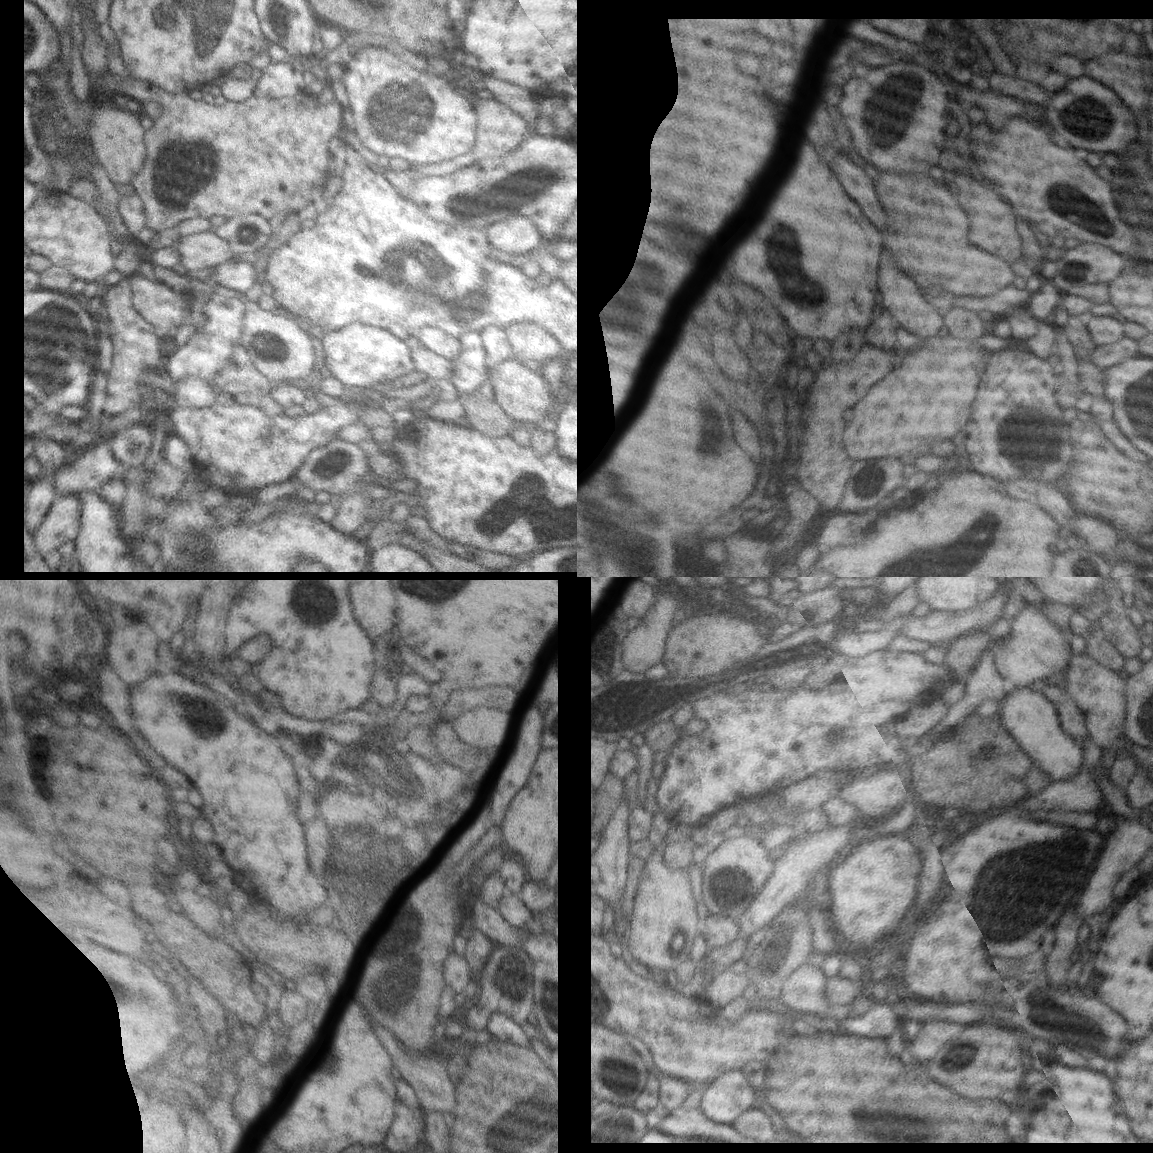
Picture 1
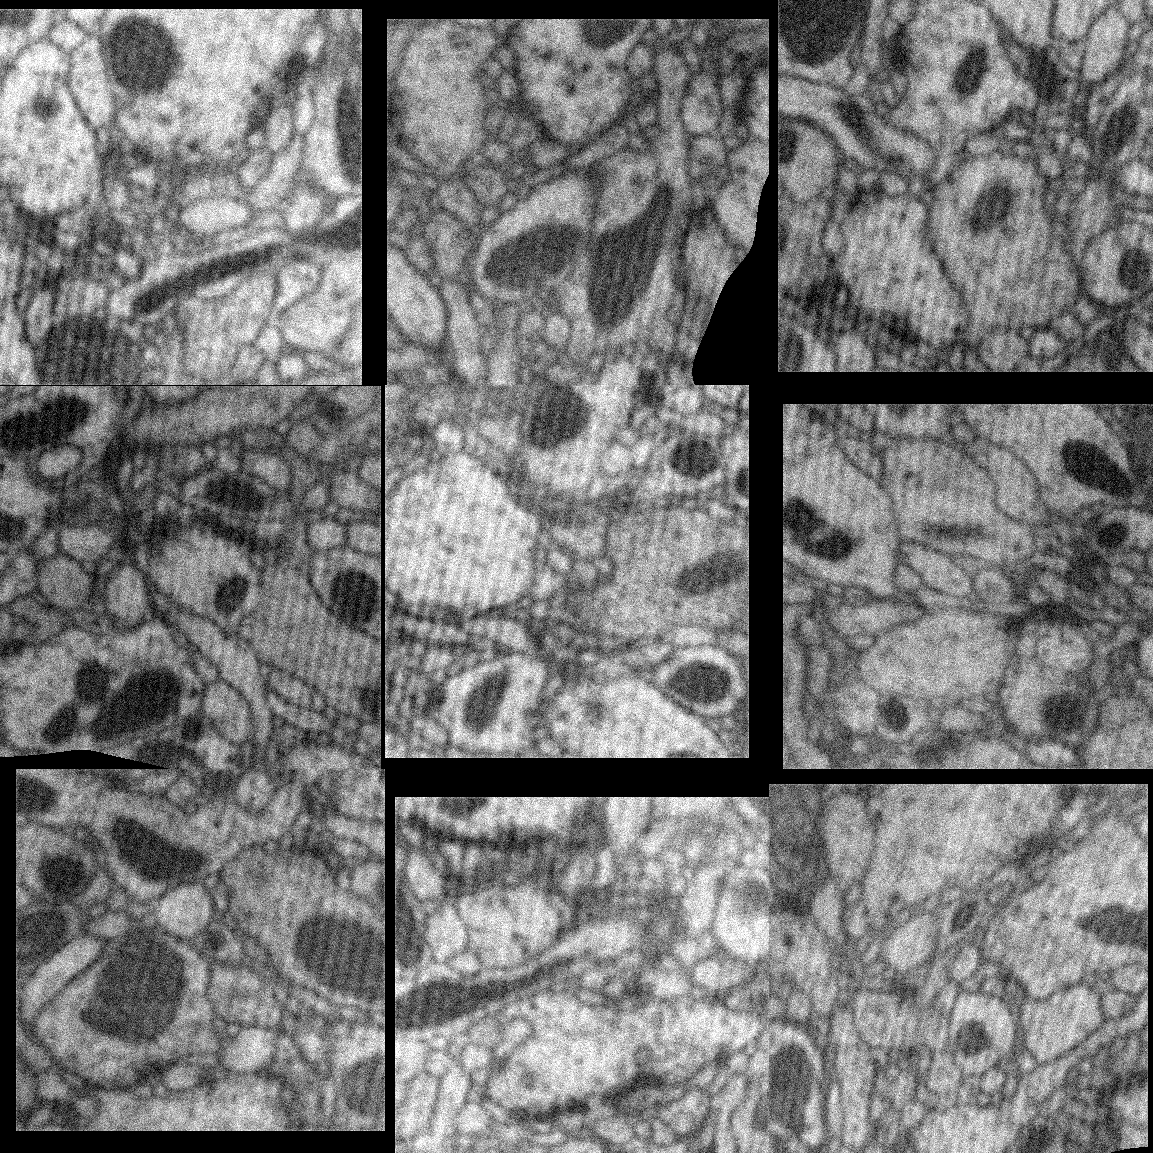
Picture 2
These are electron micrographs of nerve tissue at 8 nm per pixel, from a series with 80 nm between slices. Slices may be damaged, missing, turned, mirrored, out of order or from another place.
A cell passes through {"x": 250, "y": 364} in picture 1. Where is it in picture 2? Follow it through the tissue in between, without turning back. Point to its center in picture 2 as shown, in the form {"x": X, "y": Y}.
{"x": 882, "y": 1020}

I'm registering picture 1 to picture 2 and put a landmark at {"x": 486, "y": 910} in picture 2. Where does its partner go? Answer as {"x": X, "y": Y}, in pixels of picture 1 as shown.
{"x": 687, "y": 630}

